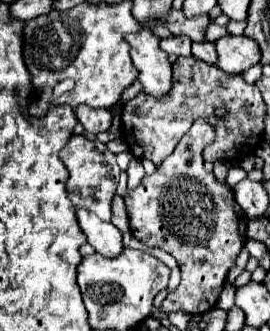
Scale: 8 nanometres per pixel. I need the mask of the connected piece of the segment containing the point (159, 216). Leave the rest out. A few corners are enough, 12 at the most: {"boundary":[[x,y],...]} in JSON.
{"boundary":[[196,120],[125,195],[133,235],[171,253],[163,311],[215,307],[247,217],[203,167]]}

